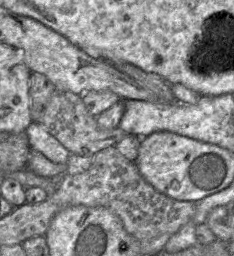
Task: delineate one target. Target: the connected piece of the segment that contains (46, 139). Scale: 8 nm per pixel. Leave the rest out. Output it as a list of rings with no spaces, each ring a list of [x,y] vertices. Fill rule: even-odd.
[[[32,122],[25,130],[31,150],[42,153],[51,162],[67,165],[70,152],[38,122]]]

